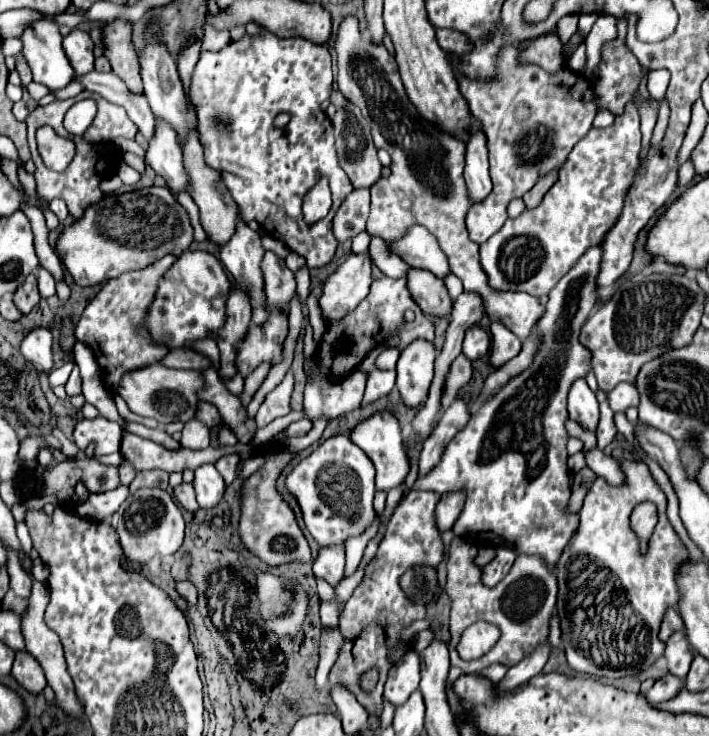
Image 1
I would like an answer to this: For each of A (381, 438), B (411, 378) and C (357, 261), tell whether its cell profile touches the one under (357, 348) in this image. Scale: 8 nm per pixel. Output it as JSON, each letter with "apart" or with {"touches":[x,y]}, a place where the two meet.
{"A":"apart","B":{"touches":[414,340]},"C":{"touches":[356,308]}}

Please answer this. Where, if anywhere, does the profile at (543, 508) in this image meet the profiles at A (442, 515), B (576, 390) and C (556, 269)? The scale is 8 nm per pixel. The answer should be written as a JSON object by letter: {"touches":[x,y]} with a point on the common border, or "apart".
{"A":{"touches":[462,506]},"B":{"touches":[567,395]},"C":{"touches":[571,267]}}

